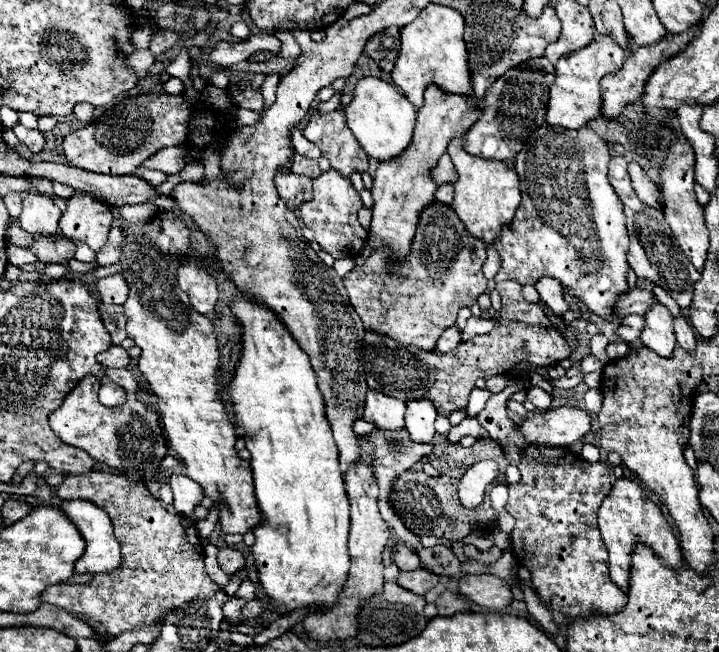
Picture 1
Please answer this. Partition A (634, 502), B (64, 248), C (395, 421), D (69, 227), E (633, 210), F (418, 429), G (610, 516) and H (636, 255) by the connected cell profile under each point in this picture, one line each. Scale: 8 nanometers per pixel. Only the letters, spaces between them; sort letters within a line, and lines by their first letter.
A G
B
C
D
E H
F

